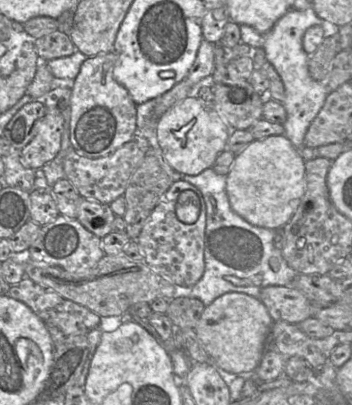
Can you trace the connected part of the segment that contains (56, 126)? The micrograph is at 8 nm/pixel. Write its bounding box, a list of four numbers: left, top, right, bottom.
[19,112,63,170]

